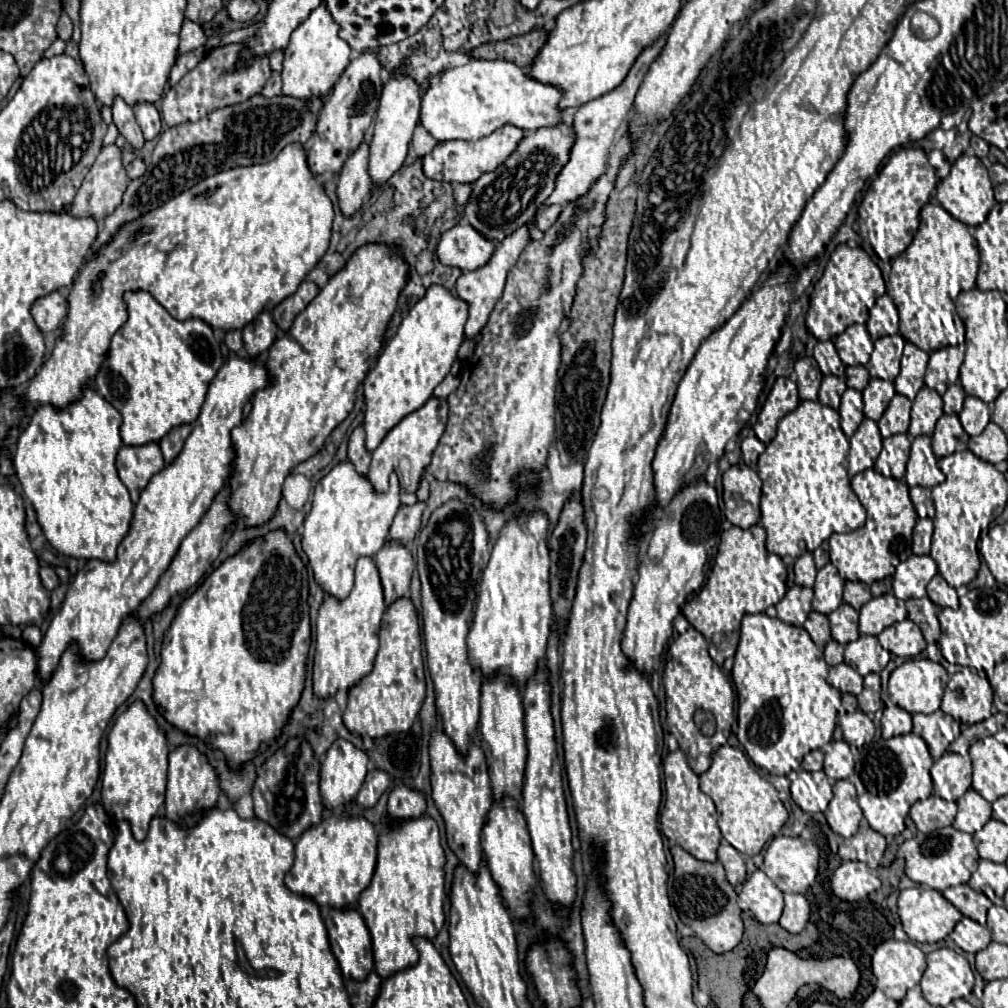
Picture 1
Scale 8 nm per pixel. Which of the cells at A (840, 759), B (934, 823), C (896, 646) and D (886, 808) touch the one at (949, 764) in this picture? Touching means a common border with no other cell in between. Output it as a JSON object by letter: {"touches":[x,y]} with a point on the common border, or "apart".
{"A":"apart","B":{"touches":[943,798]},"C":"apart","D":{"touches":[931,777]}}

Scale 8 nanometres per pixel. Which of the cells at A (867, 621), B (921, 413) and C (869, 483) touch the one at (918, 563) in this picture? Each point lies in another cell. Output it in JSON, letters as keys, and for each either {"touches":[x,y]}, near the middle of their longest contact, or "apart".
{"A":{"touches":[898,597]},"B":"apart","C":{"touches":[899,563]}}

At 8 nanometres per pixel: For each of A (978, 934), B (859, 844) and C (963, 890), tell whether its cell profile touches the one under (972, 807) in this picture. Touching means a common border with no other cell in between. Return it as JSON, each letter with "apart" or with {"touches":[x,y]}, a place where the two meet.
{"A":"apart","B":"apart","C":"apart"}

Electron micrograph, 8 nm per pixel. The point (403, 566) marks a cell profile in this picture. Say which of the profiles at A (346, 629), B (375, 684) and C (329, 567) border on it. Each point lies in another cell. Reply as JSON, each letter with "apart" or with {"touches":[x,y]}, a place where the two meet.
{"A":{"touches":[380,580]},"B":{"touches":[396,599]},"C":{"touches":[381,546]}}

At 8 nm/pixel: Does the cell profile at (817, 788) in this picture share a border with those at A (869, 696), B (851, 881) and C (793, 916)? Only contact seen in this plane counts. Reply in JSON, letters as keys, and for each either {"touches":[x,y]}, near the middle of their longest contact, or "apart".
{"A":"apart","B":"apart","C":"apart"}

